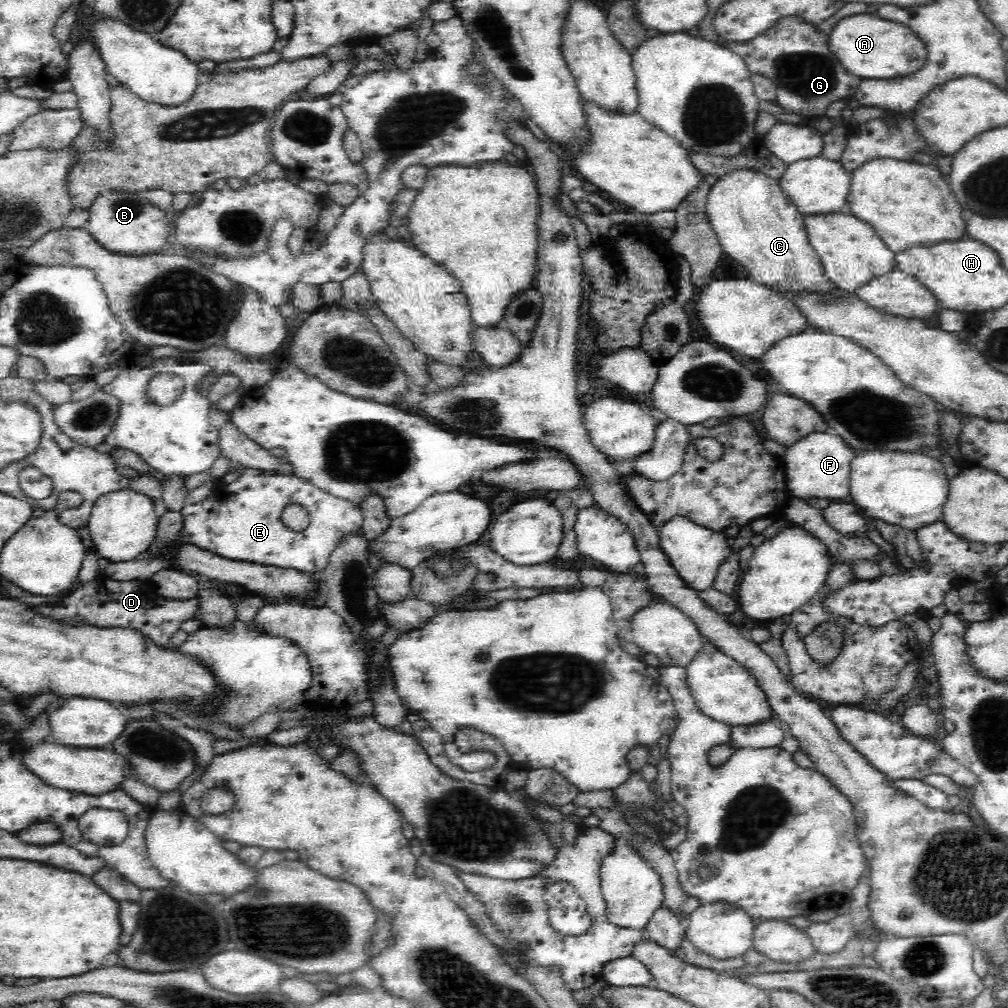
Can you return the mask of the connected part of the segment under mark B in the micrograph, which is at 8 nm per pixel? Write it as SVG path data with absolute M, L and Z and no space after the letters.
M104 189L93 199L90 208L87 210L89 219L85 229L110 251L118 251L125 255L143 255L154 253L156 250L164 250L168 226L164 212L142 193L134 193L126 189Z

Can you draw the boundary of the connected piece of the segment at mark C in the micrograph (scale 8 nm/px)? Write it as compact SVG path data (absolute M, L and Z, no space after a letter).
M738 168L738 170L731 170L718 177L716 182L710 186L705 200L705 213L711 224L712 230L717 234L717 239L721 244L722 250L729 254L734 260L746 267L746 272L750 275L750 279L754 282L770 287L784 287L784 289L798 289L798 291L829 291L835 289L833 284L823 275L822 265L820 264L818 255L810 246L805 226L803 225L803 214L799 213L798 207L792 203L785 193L780 189L779 179L774 179L753 168Z

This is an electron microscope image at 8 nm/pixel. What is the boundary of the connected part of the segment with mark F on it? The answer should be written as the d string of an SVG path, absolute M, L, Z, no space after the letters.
M832 432L808 434L806 438L795 442L782 456L788 498L805 502L810 498L842 500L850 494L851 458L855 454L856 450Z

